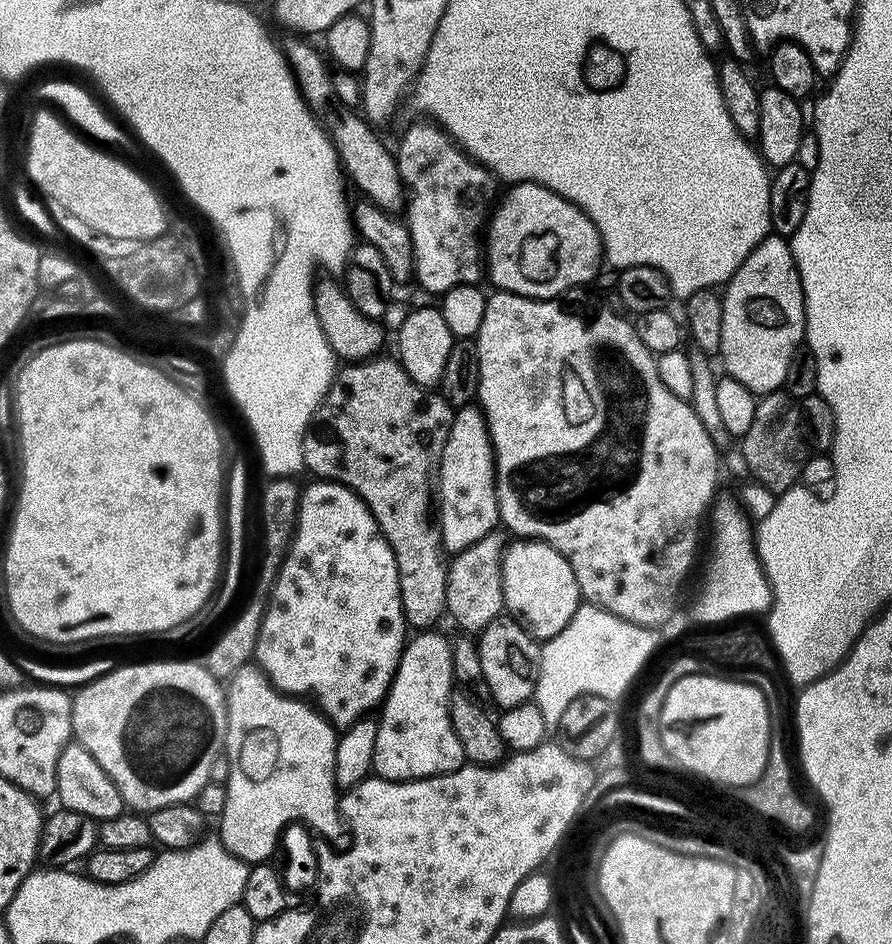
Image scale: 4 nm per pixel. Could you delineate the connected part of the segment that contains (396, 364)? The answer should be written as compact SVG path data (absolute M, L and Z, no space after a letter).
M377 354L366 360L345 363L337 371L336 376L332 379L332 385L328 387L328 392L324 396L324 401L320 403L308 431L304 433L304 468L307 471L312 471L313 477L344 484L352 489L360 497L360 501L371 510L377 524L380 526L380 531L388 539L388 544L396 555L396 565L400 571L400 601L404 607L407 623L411 627L413 624L413 629L428 630L435 625L432 623L440 615L442 617L445 615L448 602L448 564L446 563L444 545L440 542L440 526L434 519L434 493L438 488L440 459L442 458L442 450L448 437L448 431L452 425L454 409L451 404L444 401L444 397L440 395L439 391L429 390L421 386L421 384L415 384L406 374L406 370L401 366L399 359L392 357L391 360L390 357L384 355Z

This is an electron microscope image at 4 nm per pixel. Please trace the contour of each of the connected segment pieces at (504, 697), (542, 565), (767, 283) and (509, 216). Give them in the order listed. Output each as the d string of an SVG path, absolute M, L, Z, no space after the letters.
M508 614L497 616L479 633L478 651L484 681L489 686L491 699L497 700L501 709L517 708L533 699L536 676L540 672L540 649L537 637L519 619Z
M531 538L521 539L520 544L512 544L506 548L506 563L503 565L504 573L504 602L507 611L513 617L519 618L537 637L551 638L574 618L582 603L578 578L574 578L574 570L570 562L558 550L554 550L546 543Z
M770 234L738 266L738 270L722 288L722 342L719 359L724 359L723 371L753 394L767 394L784 388L786 372L795 352L805 343L804 300L798 266L792 257L789 241Z
M516 182L511 185L508 193L499 197L494 211L486 225L486 276L496 283L495 287L502 292L513 292L519 296L528 296L532 300L555 300L562 297L563 292L568 292L571 288L576 288L579 284L591 285L593 280L602 268L602 245L600 235L594 226L594 222L588 215L579 208L578 205L570 203L565 196L559 196L549 188L543 188L541 184L525 184Z

